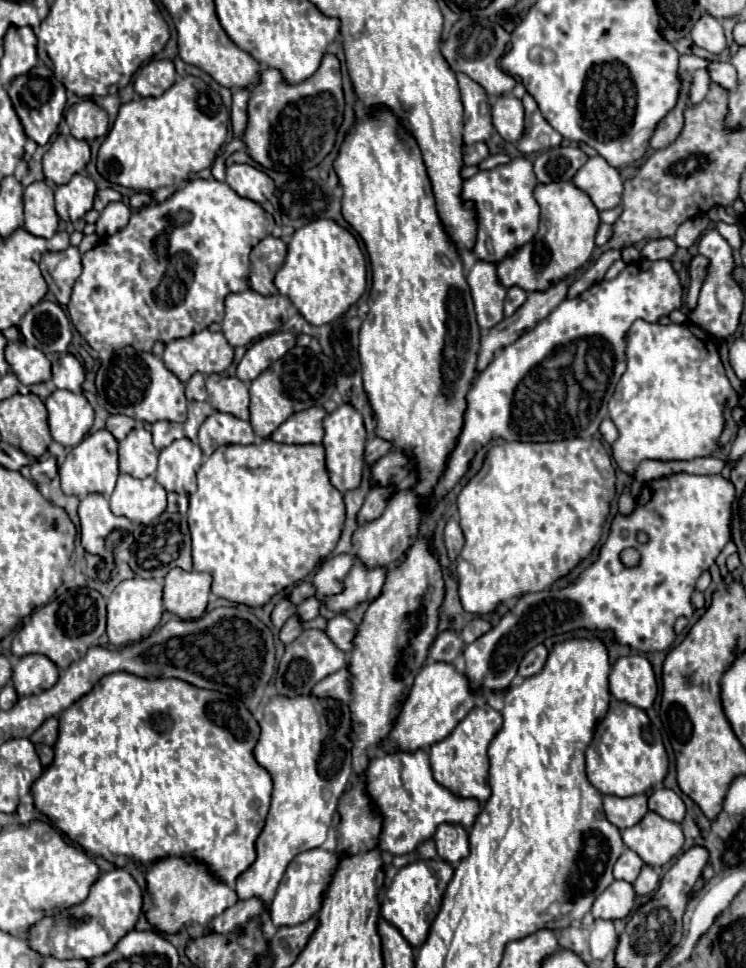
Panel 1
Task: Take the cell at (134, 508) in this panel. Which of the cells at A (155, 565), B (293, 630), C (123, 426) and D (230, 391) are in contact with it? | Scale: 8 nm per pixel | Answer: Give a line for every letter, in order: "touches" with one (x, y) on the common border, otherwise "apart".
A: touches (153, 520)
B: apart
C: apart
D: apart

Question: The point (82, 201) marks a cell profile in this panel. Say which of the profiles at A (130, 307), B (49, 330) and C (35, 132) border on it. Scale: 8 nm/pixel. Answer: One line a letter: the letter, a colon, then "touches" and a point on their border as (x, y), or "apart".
A: apart
B: apart
C: apart

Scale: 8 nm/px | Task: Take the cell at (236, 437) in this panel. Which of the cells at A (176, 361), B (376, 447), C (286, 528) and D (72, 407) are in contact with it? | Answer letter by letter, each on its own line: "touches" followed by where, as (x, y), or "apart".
A: apart
B: apart
C: touches (229, 444)
D: apart

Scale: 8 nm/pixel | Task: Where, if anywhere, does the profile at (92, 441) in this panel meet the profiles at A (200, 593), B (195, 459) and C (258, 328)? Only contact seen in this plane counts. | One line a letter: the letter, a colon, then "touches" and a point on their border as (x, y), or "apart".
A: apart
B: apart
C: apart

